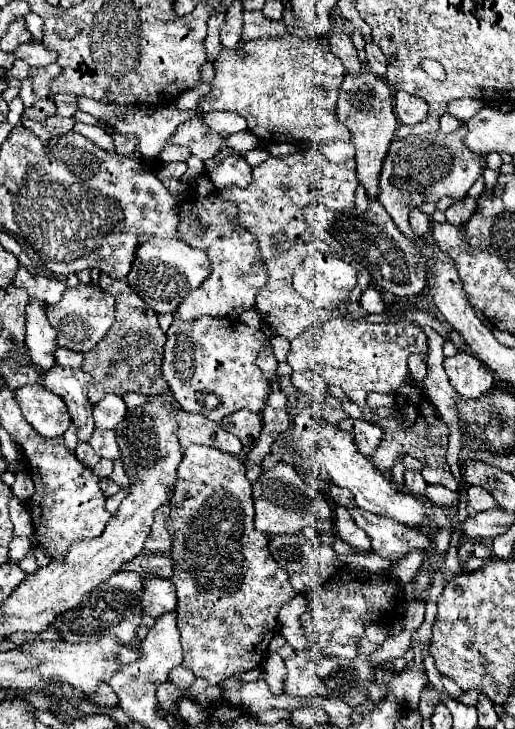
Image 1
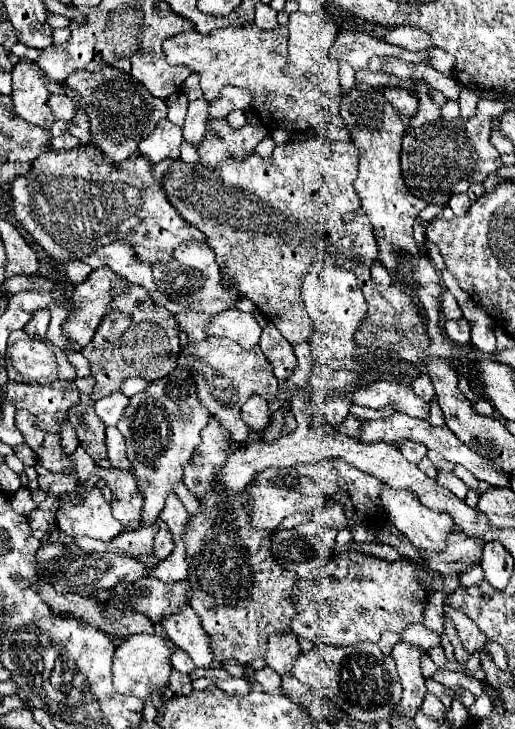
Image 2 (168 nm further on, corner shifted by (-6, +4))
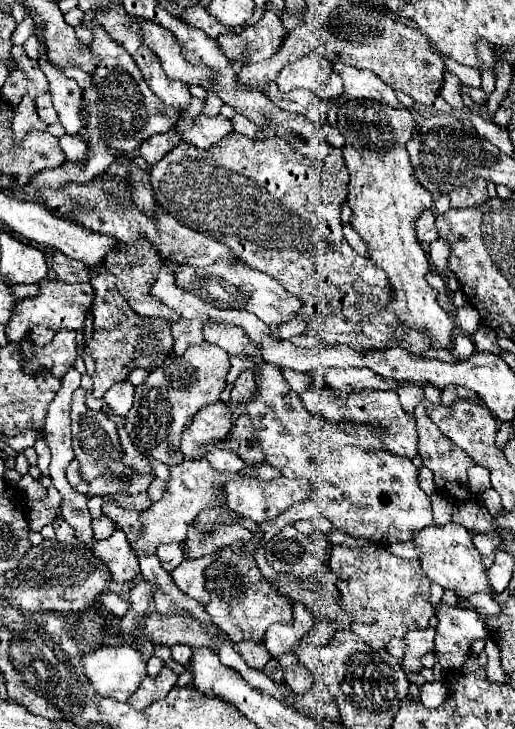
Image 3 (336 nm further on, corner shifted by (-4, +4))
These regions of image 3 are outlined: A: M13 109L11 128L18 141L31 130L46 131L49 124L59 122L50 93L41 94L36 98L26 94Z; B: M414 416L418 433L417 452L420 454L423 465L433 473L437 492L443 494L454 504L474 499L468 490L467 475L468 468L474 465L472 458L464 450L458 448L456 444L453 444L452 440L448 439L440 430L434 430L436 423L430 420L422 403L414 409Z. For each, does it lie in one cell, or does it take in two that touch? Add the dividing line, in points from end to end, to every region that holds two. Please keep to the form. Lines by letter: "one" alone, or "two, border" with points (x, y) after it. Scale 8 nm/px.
A: two, border (35, 98), (35, 110), (39, 117), (48, 124)
B: one

